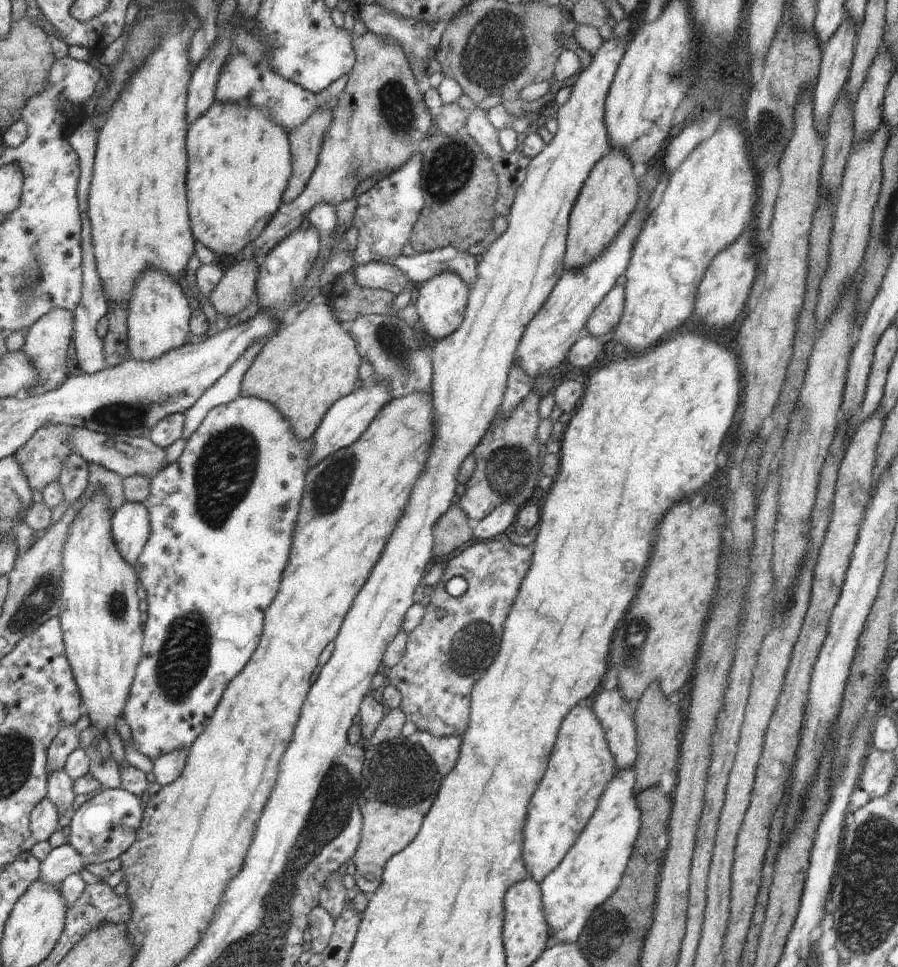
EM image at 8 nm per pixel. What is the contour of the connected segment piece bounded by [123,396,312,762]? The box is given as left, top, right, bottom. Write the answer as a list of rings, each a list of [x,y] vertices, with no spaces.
[[[242,397],[212,408],[193,432],[176,462],[166,465],[157,476],[151,478],[150,496],[143,502],[150,521],[148,542],[144,545],[136,564],[133,566],[137,577],[146,589],[148,609],[143,627],[142,656],[136,667],[130,694],[123,710],[123,718],[130,726],[133,747],[154,762],[162,755],[172,751],[188,749],[210,724],[217,704],[220,702],[226,685],[248,664],[256,650],[263,633],[264,613],[268,604],[274,600],[279,589],[282,570],[286,568],[290,552],[296,517],[305,487],[305,476],[310,466],[311,440],[299,441],[291,431],[291,424],[269,402],[256,397]]]

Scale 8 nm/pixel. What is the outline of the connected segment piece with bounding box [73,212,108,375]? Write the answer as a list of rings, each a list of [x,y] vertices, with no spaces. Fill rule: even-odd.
[[[88,212],[82,214],[81,219],[81,252],[82,252],[82,291],[80,305],[73,311],[73,330],[74,330],[74,350],[76,350],[76,358],[78,359],[78,368],[86,374],[96,374],[105,369],[103,355],[103,339],[98,338],[96,326],[98,320],[107,315],[108,305],[104,297],[104,288],[100,282],[100,276],[96,272],[96,260],[94,260],[94,244],[92,244],[91,223]]]

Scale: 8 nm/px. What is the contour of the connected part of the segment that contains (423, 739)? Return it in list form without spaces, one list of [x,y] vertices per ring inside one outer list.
[[[416,731],[407,738],[412,744],[421,746],[438,766],[438,772],[442,776],[450,774],[461,747],[461,739],[458,737],[433,737],[429,732]]]

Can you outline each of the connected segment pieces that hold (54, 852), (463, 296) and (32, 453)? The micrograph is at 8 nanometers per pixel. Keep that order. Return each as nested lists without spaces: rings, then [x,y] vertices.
[[[62,845],[53,848],[41,862],[38,879],[50,886],[59,887],[67,876],[84,870],[86,864],[84,855],[72,845]]]
[[[444,270],[440,274],[436,272],[436,276],[432,276],[430,280],[416,286],[413,302],[424,335],[430,336],[435,342],[450,337],[453,332],[456,332],[464,320],[468,296],[468,284],[450,270]]]
[[[43,424],[13,455],[32,492],[42,492],[49,484],[58,483],[66,458],[74,453],[70,440],[71,428],[72,426],[65,424]]]

